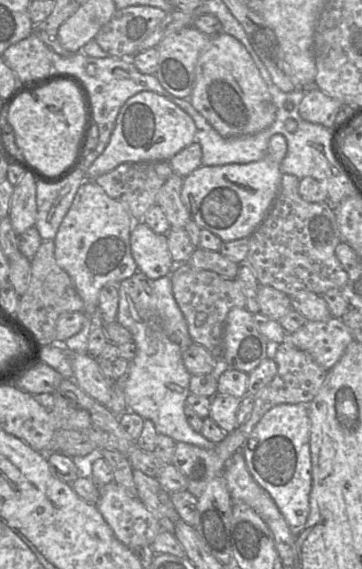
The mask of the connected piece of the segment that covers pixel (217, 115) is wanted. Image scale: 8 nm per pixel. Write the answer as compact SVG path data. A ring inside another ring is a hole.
M220 33L211 36L210 45L200 55L195 67L195 85L189 100L206 121L225 138L247 136L268 128L276 118L276 106L251 54L235 37Z

